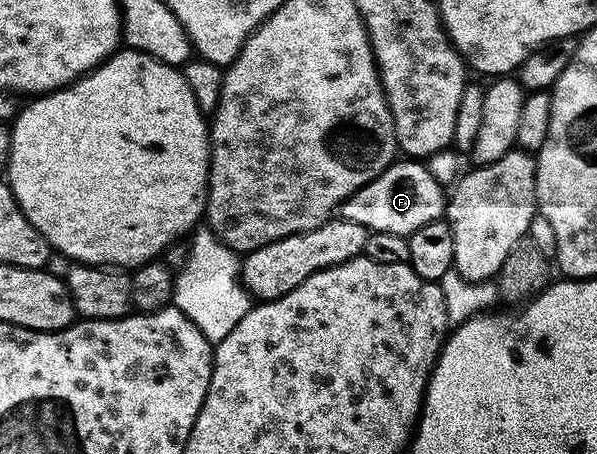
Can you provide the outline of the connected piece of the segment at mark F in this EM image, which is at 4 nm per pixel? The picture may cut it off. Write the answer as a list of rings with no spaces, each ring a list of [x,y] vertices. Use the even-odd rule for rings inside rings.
[[[415,158],[396,159],[377,178],[373,178],[361,190],[357,190],[349,199],[339,207],[338,215],[349,222],[361,222],[373,232],[388,232],[389,234],[401,234],[410,236],[413,230],[421,230],[429,222],[440,219],[445,212],[445,188],[433,178],[430,167],[426,163]]]

